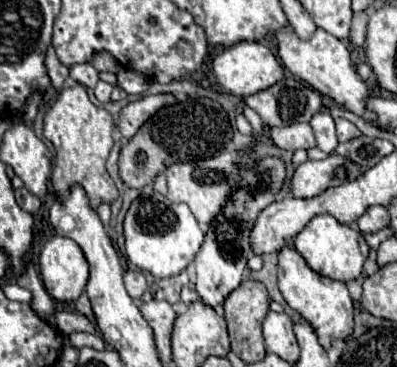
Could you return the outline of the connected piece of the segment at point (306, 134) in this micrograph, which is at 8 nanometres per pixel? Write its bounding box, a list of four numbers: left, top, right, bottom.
[270,123,316,149]

